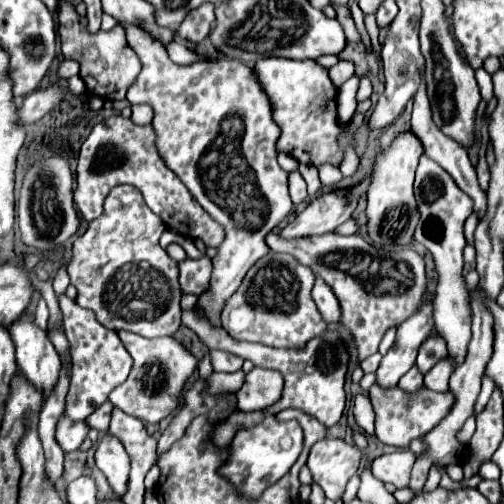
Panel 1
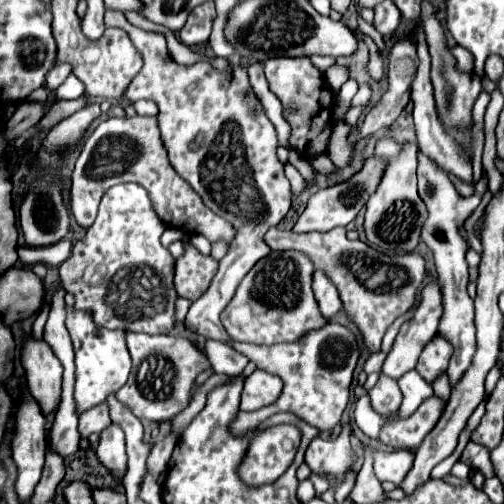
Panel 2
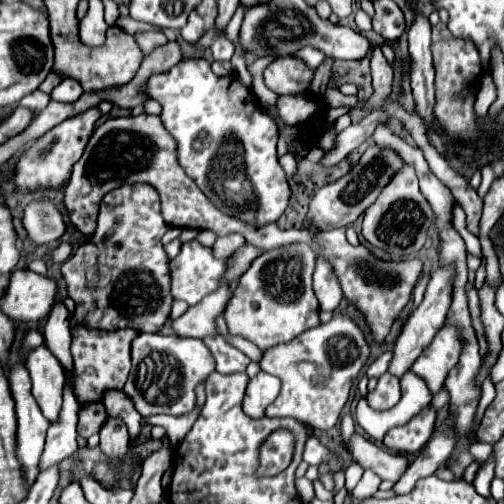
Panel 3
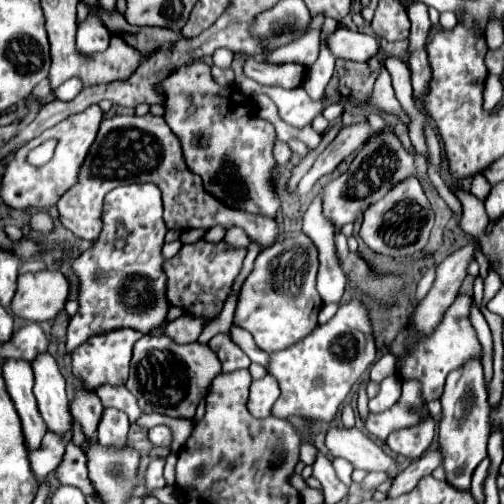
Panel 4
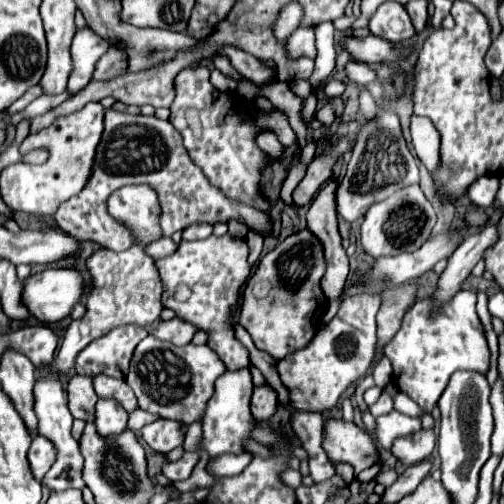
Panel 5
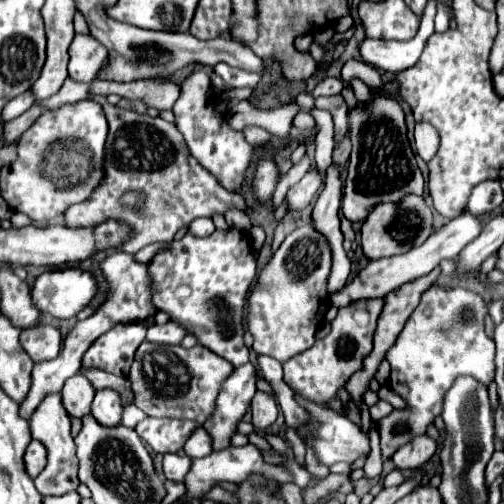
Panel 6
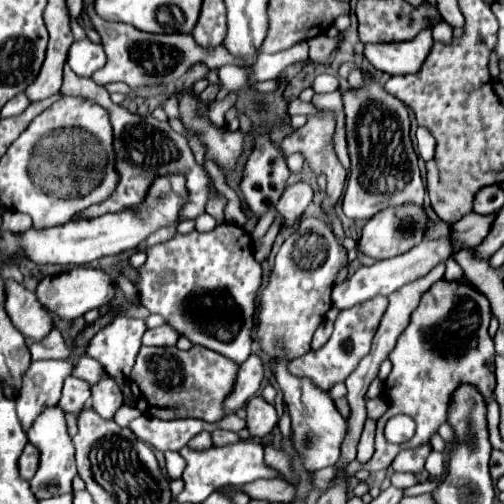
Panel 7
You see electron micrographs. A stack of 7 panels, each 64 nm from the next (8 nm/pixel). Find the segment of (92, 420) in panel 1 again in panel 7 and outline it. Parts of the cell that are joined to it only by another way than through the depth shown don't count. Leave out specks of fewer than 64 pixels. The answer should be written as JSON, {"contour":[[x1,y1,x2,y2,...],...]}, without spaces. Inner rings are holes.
{"contour":[[68,376,68,380,64,380,64,388,62,388,62,398,60,398,60,406,64,408,64,412,72,412,72,414,80,414,88,402,90,402,90,384]]}

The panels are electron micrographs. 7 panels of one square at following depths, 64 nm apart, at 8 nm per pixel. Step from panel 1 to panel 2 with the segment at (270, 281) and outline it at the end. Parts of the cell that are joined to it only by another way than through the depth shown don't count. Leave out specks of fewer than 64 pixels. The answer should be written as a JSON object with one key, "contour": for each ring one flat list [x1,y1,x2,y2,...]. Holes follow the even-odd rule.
{"contour":[[270,252,244,276,234,298,222,312,222,324,232,340,252,344,296,342,304,334,328,324,312,294,314,268,300,252]]}

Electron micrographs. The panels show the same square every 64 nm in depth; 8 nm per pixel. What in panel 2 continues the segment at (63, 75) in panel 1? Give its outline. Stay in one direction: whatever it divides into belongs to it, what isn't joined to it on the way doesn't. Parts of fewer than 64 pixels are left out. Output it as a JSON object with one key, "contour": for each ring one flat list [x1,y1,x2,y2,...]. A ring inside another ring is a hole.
{"contour":[[56,64,56,66,48,72,48,76,46,76,48,88,50,88,50,90,56,90,70,74,72,74,72,66,70,66,70,64]]}

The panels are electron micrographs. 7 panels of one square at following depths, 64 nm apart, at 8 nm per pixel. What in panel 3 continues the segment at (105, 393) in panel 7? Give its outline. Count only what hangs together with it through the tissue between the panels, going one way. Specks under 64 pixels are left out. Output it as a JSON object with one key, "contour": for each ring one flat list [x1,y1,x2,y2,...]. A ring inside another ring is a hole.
{"contour":[[108,418,100,430,100,450,108,460,122,460,128,452,128,430,122,420]]}

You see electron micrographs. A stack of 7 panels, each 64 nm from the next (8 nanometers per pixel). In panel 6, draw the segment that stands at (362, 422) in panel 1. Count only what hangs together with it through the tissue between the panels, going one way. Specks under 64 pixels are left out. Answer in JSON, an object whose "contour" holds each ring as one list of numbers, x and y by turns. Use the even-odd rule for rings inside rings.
{"contour":[[428,288,420,304,410,314,404,330,398,334,394,346,386,352,392,366,388,386,408,400,408,410,392,410,378,422,382,458,390,458,396,448,408,444,414,436,426,432,426,426,440,414,444,392,452,386,456,376,474,376,482,384,494,380,494,342,484,332,484,316,488,304,480,294,464,288],[406,422,408,430,394,432,396,424]]}

